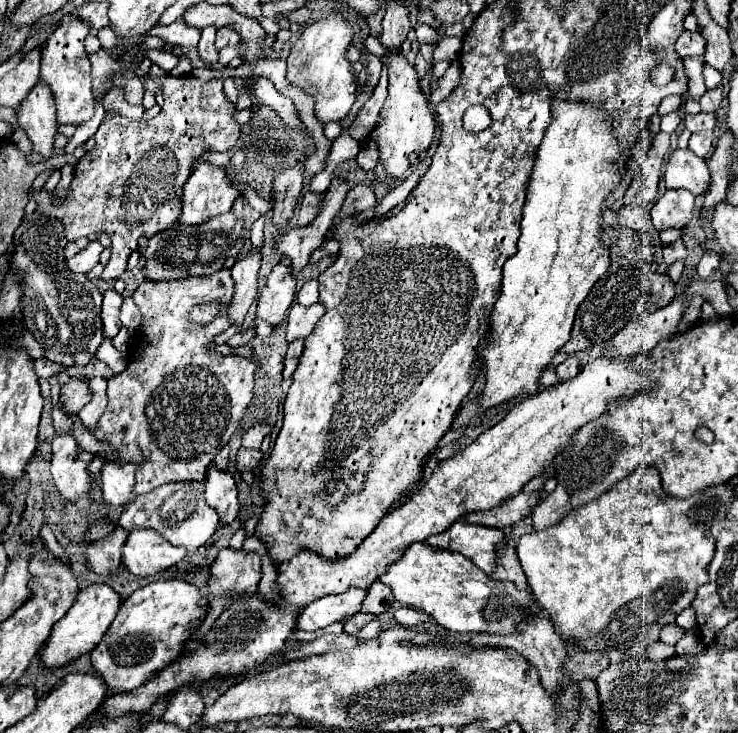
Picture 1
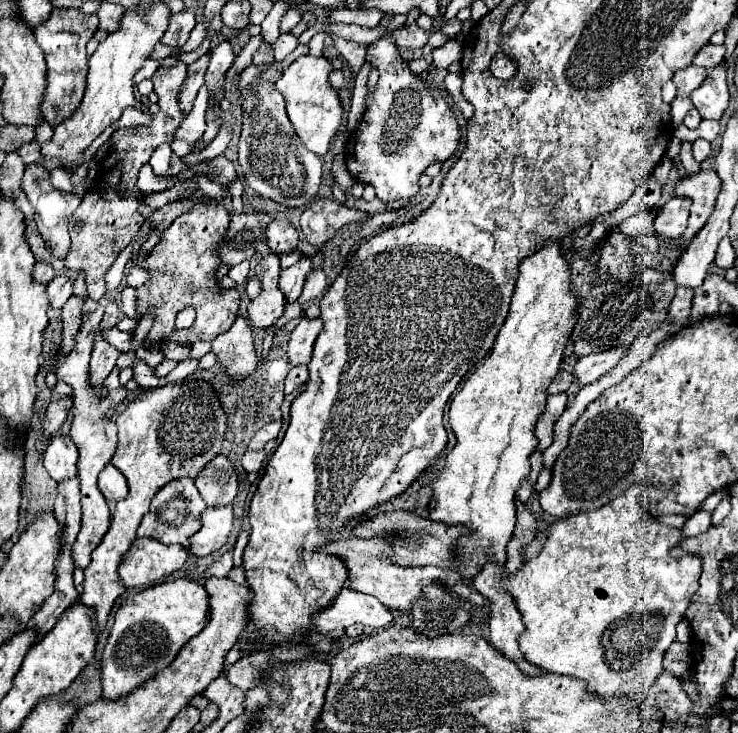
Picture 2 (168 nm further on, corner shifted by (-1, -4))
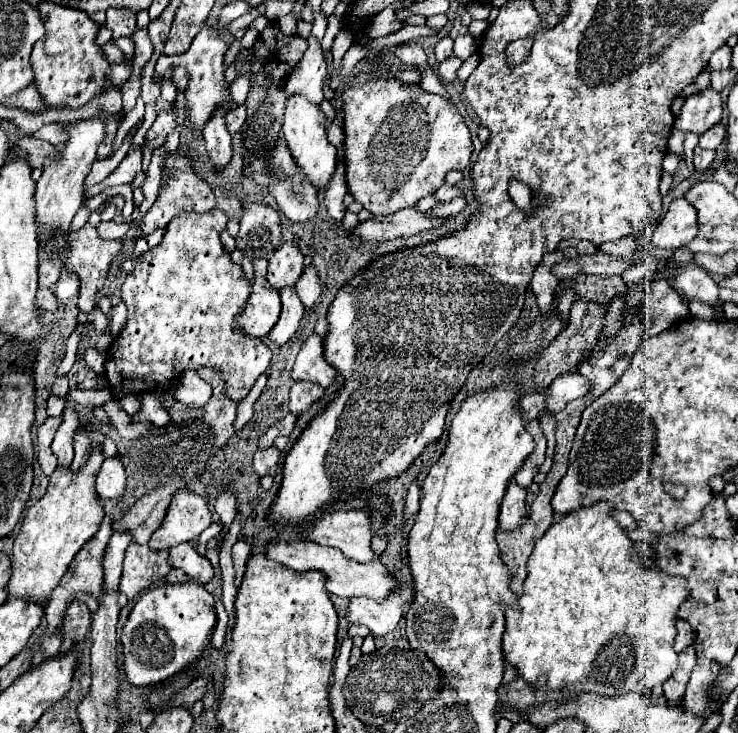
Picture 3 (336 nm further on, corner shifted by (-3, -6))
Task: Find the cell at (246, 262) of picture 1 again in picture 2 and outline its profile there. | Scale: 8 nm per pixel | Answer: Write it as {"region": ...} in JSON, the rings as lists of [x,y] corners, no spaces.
{"region":[[[241,315],[229,331],[213,341],[213,353],[223,373],[233,381],[243,381],[257,367],[255,345],[251,337],[251,327]]]}

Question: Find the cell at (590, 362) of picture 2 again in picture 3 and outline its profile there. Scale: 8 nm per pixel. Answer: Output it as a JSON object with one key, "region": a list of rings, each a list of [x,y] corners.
{"region":[[[577,369],[559,375],[549,387],[549,407],[547,407],[547,411],[553,411],[553,413],[561,411],[569,401],[585,397],[589,387],[591,387],[589,379],[585,375],[581,375]]]}

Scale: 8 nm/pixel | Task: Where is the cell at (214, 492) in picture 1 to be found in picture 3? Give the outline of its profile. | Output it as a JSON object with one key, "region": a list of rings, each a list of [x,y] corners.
{"region":[[[191,541],[175,545],[171,551],[171,563],[175,569],[183,569],[193,581],[205,585],[213,577],[213,565],[211,561],[201,555]]]}

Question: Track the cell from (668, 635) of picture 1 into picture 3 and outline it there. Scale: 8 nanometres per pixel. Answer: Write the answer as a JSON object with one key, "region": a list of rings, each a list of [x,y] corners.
{"region":[[[690,645],[686,648],[687,649],[678,653],[678,657],[682,659],[679,661],[676,671],[663,683],[665,699],[667,699],[667,703],[669,703],[671,707],[677,707],[677,703],[679,703],[681,697],[683,697],[685,687],[687,687],[687,683],[689,683],[692,668],[697,663],[694,645]]]}

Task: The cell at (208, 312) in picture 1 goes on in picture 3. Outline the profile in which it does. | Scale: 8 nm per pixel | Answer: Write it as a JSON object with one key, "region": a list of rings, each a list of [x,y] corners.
{"region":[[[216,208],[213,209],[213,211],[207,211],[207,213],[185,212],[181,213],[181,215],[177,215],[177,217],[173,217],[171,223],[167,225],[167,231],[165,231],[165,235],[163,235],[163,241],[161,241],[157,247],[149,249],[149,251],[143,255],[141,263],[135,265],[133,273],[127,275],[127,279],[125,279],[125,283],[123,283],[123,287],[121,287],[121,297],[123,297],[123,301],[125,301],[125,305],[127,305],[127,325],[125,325],[123,333],[111,343],[111,347],[109,347],[109,359],[107,359],[107,363],[105,363],[105,375],[107,375],[109,385],[111,385],[113,391],[115,391],[115,397],[129,395],[129,393],[151,391],[151,389],[155,389],[155,387],[161,385],[161,383],[177,381],[187,369],[197,369],[199,365],[211,365],[211,367],[217,367],[217,369],[223,371],[223,377],[225,377],[225,383],[227,383],[227,387],[225,387],[227,397],[231,397],[233,401],[241,401],[241,399],[249,393],[249,389],[253,387],[255,379],[269,367],[271,349],[269,349],[261,339],[251,339],[251,337],[243,335],[241,331],[235,331],[235,325],[233,325],[233,323],[235,323],[235,317],[245,309],[245,301],[249,299],[251,287],[249,287],[249,283],[245,281],[245,275],[243,275],[241,265],[235,265],[235,263],[231,261],[231,255],[225,251],[225,247],[223,247],[223,243],[221,243],[221,231],[225,229],[225,225],[227,225],[227,213]]]}

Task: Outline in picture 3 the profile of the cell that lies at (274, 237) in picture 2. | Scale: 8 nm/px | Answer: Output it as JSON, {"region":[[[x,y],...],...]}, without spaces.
{"region":[[[293,241],[281,243],[273,257],[269,259],[267,281],[271,287],[281,289],[285,285],[293,285],[303,273],[303,253],[297,249]]]}

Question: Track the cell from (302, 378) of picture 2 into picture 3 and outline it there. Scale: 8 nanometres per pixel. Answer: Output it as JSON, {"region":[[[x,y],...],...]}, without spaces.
{"region":[[[295,381],[289,393],[291,401],[289,401],[289,409],[293,413],[303,413],[305,409],[309,409],[317,399],[323,397],[323,389],[317,383],[311,381]]]}

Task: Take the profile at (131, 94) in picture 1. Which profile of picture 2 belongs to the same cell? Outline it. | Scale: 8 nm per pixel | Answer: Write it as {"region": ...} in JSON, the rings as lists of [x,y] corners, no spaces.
{"region":[[[157,1],[151,9],[137,5],[125,13],[121,19],[121,27],[111,33],[105,41],[99,43],[97,51],[89,57],[89,75],[87,75],[87,89],[83,101],[59,125],[53,125],[53,139],[41,145],[41,153],[47,159],[59,159],[61,167],[67,171],[75,171],[81,165],[81,157],[85,149],[111,125],[115,123],[123,109],[135,107],[141,109],[141,101],[133,95],[133,75],[141,69],[141,65],[149,59],[155,43],[163,37],[167,23],[169,23],[169,9],[165,3]]]}

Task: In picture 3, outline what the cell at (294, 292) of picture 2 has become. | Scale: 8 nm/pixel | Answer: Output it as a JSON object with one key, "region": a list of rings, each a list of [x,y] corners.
{"region":[[[287,285],[281,291],[281,303],[283,303],[283,311],[281,317],[277,321],[277,325],[273,327],[273,331],[269,331],[269,339],[275,345],[283,345],[299,327],[299,321],[305,313],[305,307],[297,295],[295,285]]]}

